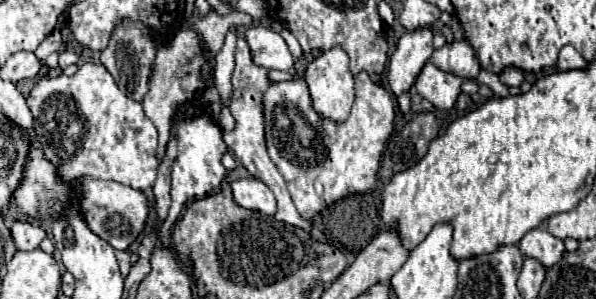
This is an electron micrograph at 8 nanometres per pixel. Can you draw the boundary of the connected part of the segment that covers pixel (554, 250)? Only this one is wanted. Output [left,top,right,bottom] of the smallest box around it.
[518,227,566,269]

